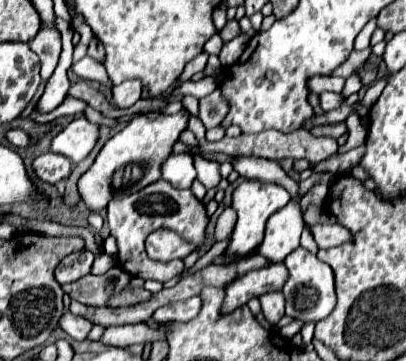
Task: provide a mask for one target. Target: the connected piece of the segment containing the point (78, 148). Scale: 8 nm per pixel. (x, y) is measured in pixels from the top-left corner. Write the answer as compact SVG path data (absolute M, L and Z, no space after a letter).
M80 115L52 139L52 151L78 163L94 149L98 141L98 131L98 123L92 123L84 115Z

